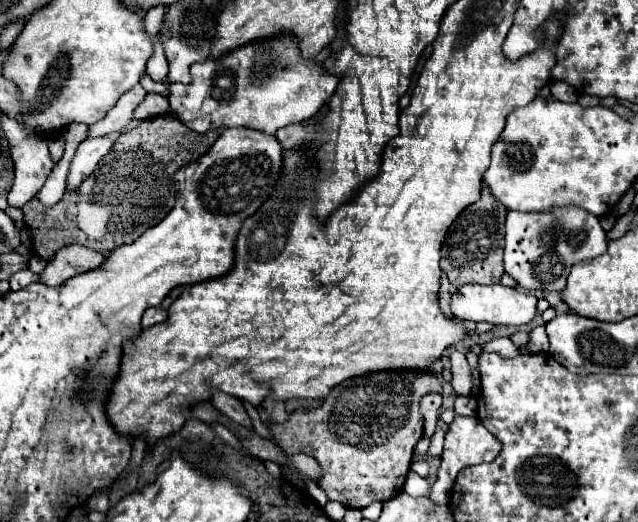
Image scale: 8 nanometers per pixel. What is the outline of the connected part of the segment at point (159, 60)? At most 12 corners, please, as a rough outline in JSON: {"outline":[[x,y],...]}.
{"outline":[[161,37],[155,39],[155,53],[147,63],[147,75],[153,81],[167,77]]}

